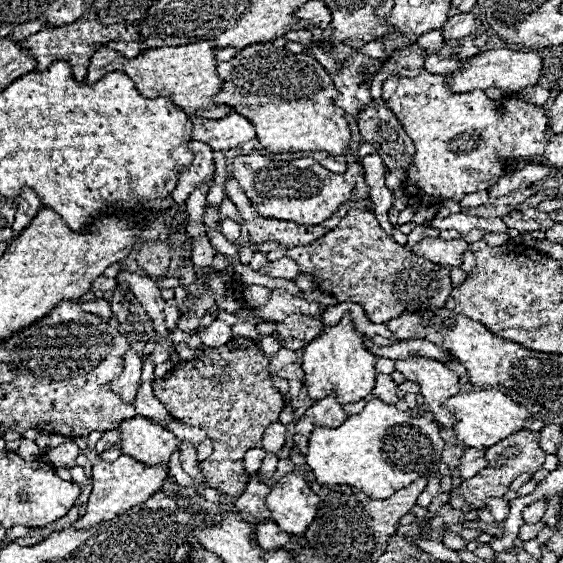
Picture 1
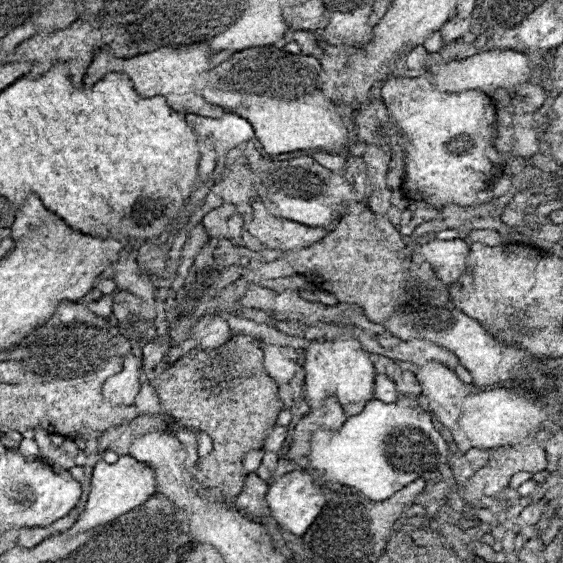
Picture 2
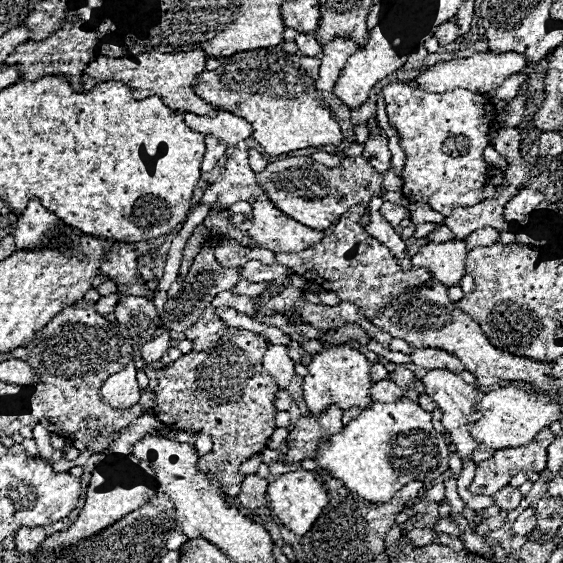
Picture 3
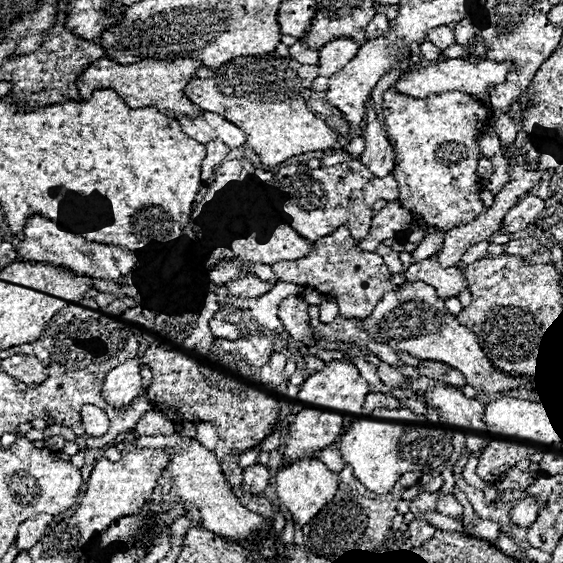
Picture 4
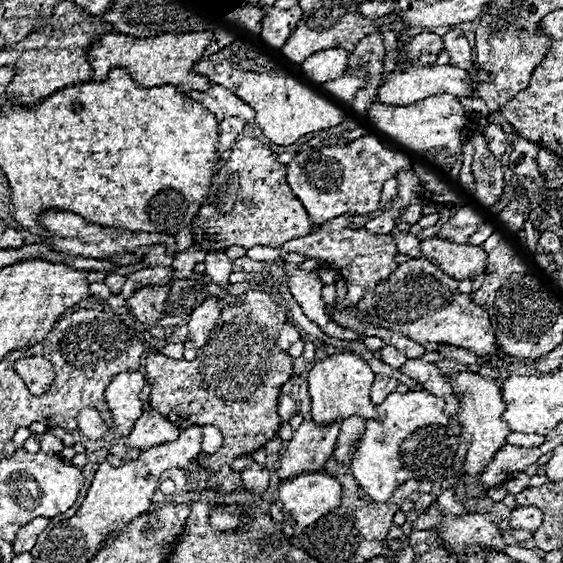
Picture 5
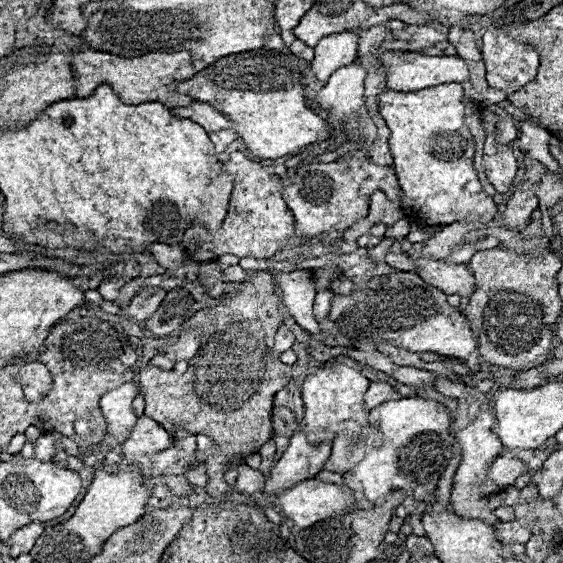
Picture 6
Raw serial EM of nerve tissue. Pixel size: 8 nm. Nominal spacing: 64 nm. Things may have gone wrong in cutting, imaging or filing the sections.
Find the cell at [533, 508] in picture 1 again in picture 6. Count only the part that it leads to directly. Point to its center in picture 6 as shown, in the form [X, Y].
[512, 534]

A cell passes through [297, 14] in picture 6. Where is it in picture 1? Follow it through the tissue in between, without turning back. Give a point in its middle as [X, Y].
[315, 13]

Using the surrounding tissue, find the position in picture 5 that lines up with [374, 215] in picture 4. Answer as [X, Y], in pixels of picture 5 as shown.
[389, 191]

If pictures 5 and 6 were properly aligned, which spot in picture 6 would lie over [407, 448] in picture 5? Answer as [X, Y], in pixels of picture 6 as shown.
[402, 454]

